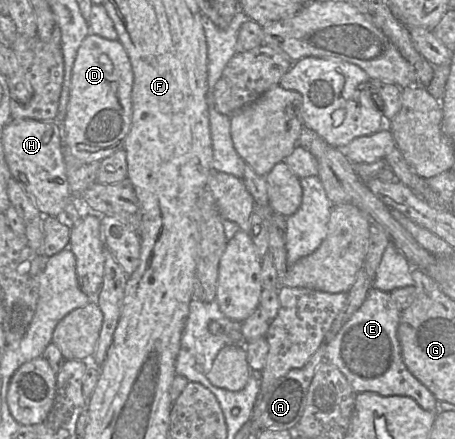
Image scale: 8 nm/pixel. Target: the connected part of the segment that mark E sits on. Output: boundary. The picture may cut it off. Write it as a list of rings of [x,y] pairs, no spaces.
[[[375,287],[368,290],[360,308],[324,343],[325,361],[335,365],[345,375],[355,393],[370,391],[381,396],[408,396],[424,410],[437,413],[437,399],[410,373],[403,361],[397,335],[401,311],[389,293]]]

